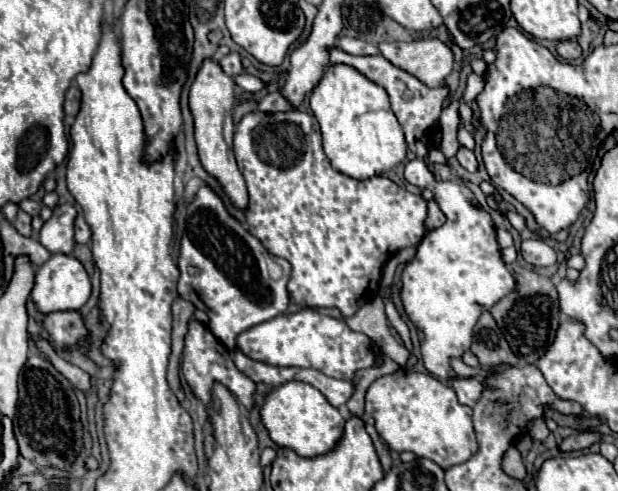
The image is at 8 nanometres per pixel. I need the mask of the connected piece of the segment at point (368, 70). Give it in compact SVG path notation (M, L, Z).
M334 48L332 54L330 54L330 62L332 64L352 66L360 74L364 74L368 80L372 80L374 84L382 86L388 92L388 96L390 96L392 112L398 118L400 126L404 128L406 140L408 142L416 142L416 140L424 140L426 142L424 134L426 134L428 128L432 128L438 122L438 116L440 116L440 110L442 110L442 102L448 96L448 88L446 86L442 86L442 88L428 88L418 78L414 78L412 74L392 66L382 54L378 54L378 56L354 56L354 54L346 54L340 48Z

